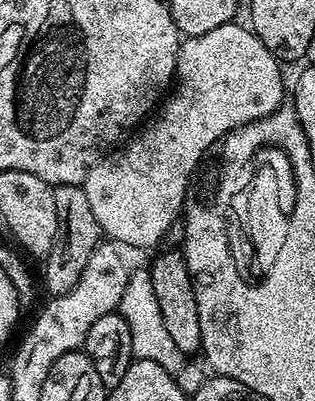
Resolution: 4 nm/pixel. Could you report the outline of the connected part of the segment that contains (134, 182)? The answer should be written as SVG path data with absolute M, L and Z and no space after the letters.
M237 24L215 27L215 31L207 31L207 35L184 38L177 56L175 84L167 100L156 110L152 120L132 138L134 141L122 153L114 152L112 156L102 157L95 163L95 167L91 167L91 171L87 171L83 188L95 219L99 219L102 234L110 242L121 247L130 245L133 249L149 249L152 245L159 244L164 239L165 232L176 221L178 224L182 216L187 204L185 192L189 189L189 180L192 179L201 156L213 144L216 146L228 137L233 129L261 120L282 108L284 101L281 100L284 97L286 100L287 97L287 85L285 89L285 81L281 78L282 62L278 61L275 55L271 55L267 47L263 47L252 28Z

